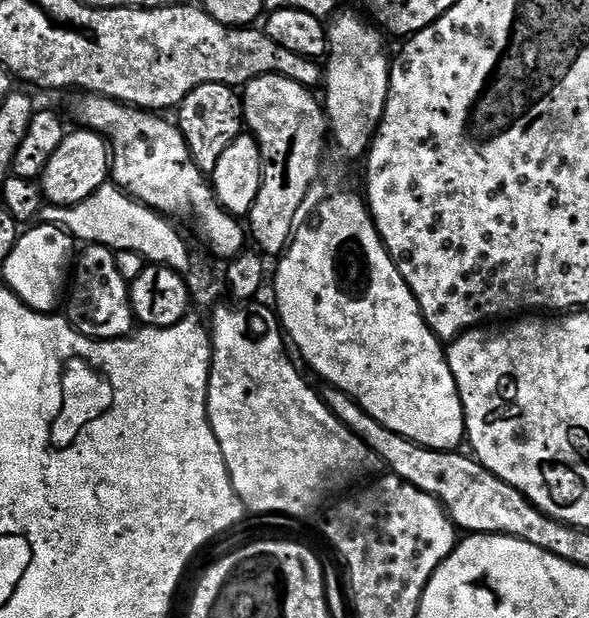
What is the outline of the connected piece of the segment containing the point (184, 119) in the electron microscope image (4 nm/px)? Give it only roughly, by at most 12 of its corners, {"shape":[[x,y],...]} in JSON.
{"shape":[[228,85],[192,89],[178,104],[196,165],[216,169],[244,131],[242,96]]}

